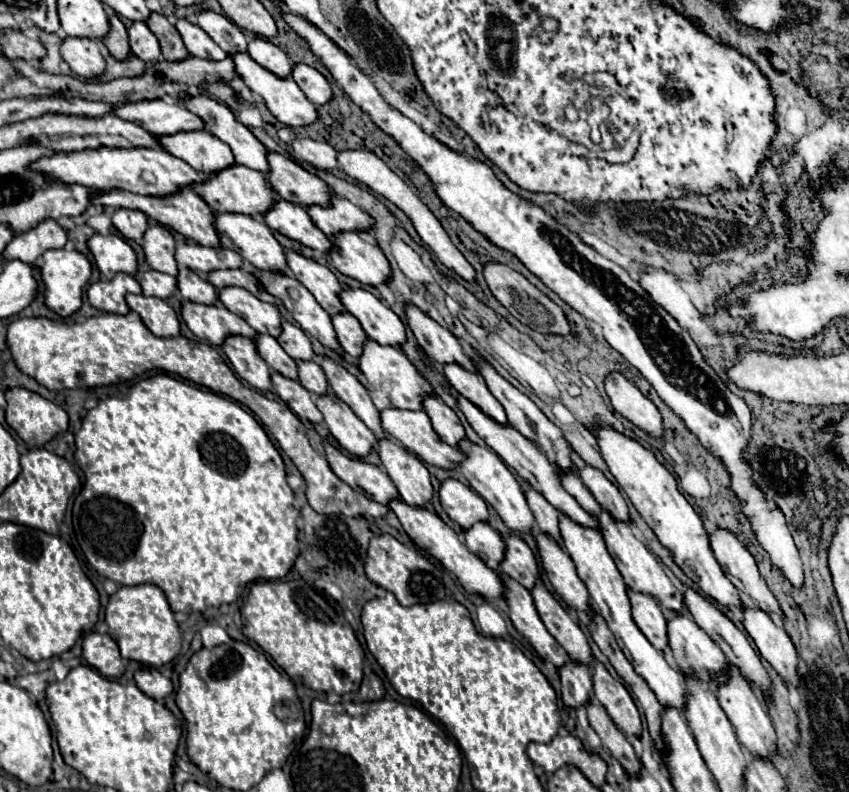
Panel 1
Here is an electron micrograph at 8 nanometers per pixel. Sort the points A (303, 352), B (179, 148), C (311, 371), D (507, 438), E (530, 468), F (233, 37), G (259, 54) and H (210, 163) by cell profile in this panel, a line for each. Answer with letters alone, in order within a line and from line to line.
A
B H
C
D E
F
G

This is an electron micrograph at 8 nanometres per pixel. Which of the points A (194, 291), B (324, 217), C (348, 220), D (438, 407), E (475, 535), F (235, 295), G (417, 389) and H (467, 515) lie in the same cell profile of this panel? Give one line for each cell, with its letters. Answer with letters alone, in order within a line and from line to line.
A
B C
D
E
F
G
H

